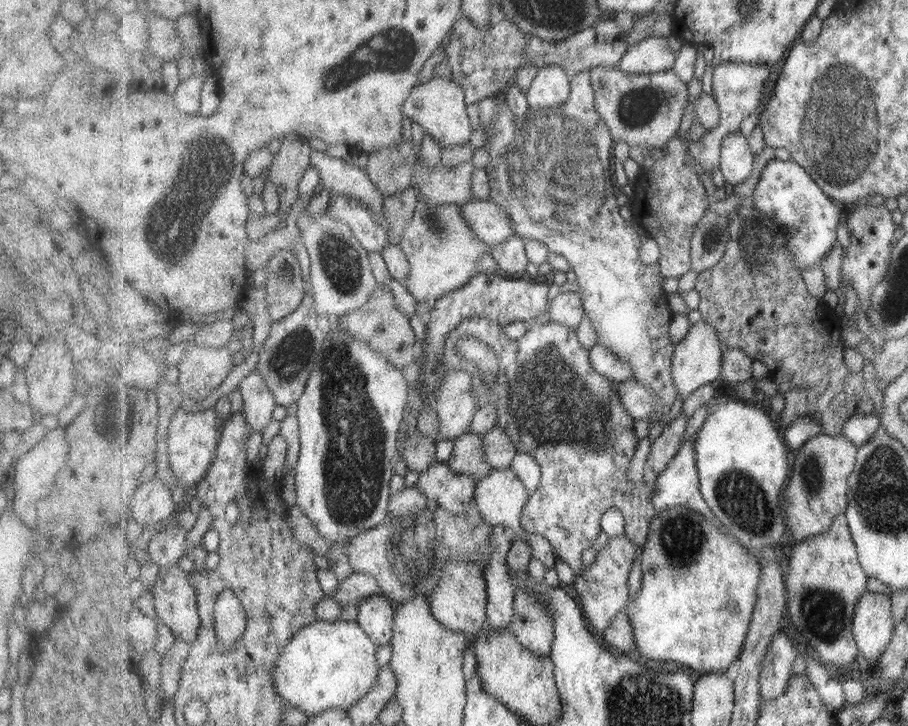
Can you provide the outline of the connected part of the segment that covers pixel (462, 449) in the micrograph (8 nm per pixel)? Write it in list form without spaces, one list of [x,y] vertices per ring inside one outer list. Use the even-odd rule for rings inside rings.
[[[465,433],[454,439],[451,458],[446,462],[458,474],[471,476],[477,482],[494,472],[485,452],[483,434]]]

